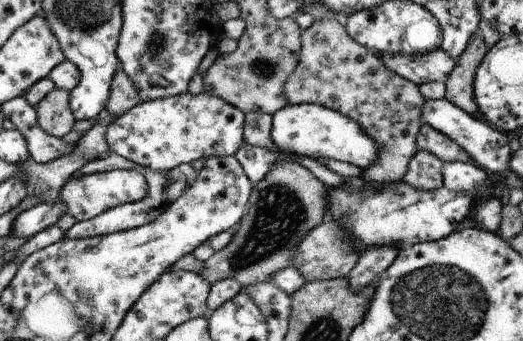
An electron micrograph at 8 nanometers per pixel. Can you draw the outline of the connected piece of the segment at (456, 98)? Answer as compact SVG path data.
M476 33L469 46L456 61L454 71L446 81L445 98L466 113L479 115L474 99L474 76L489 47Z

